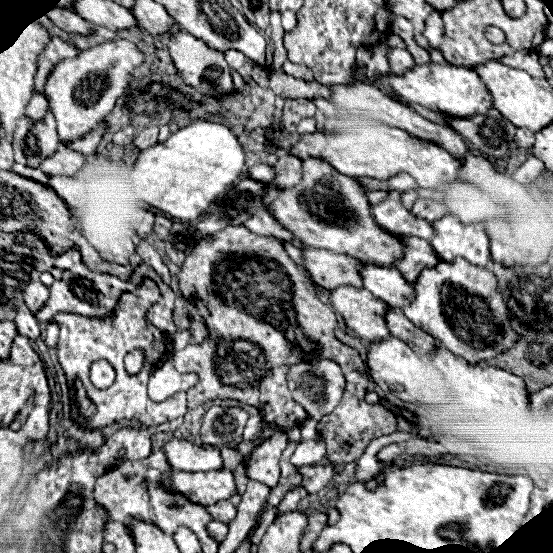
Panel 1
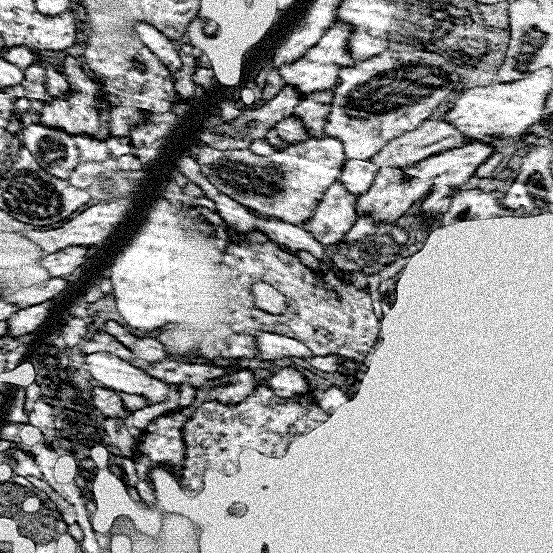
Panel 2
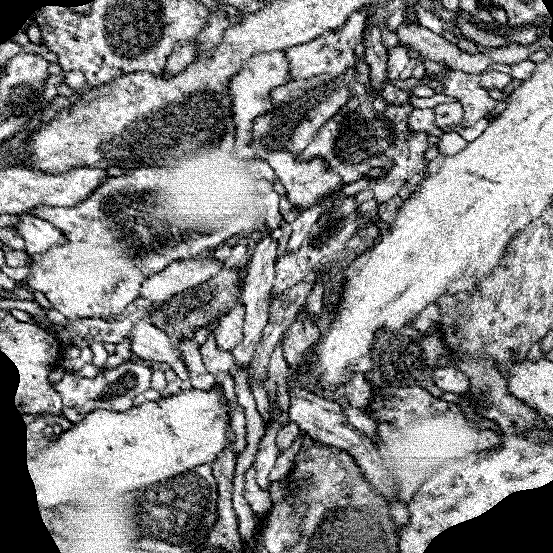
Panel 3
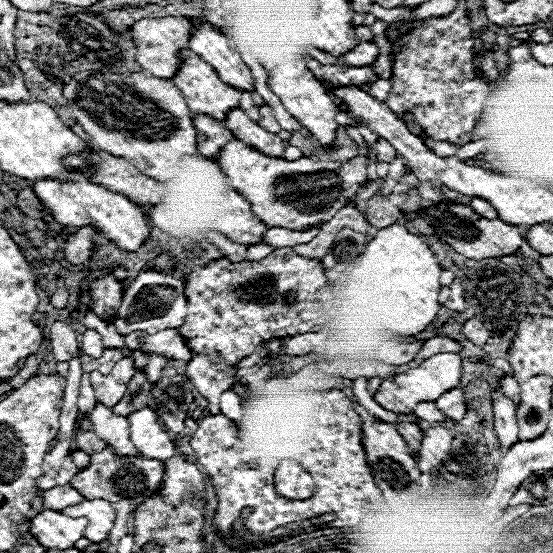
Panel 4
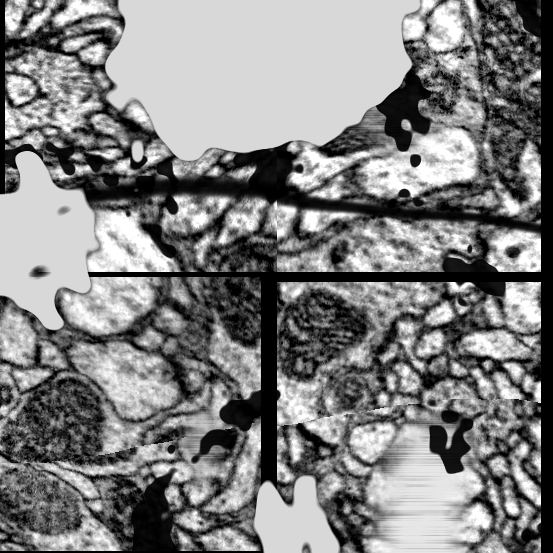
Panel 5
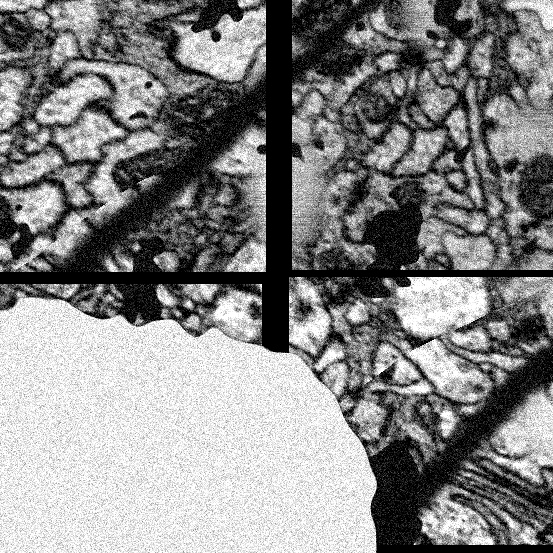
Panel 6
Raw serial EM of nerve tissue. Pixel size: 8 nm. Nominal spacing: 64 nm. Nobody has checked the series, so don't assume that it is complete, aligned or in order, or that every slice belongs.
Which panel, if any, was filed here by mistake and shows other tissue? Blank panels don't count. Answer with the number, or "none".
3

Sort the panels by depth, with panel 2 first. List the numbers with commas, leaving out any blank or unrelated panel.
2, 4, 6, 1, 5

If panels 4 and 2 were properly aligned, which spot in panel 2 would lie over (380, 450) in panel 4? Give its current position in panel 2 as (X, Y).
(175, 451)

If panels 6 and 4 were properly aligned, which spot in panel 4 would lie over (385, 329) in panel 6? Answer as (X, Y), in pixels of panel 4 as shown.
(445, 337)

